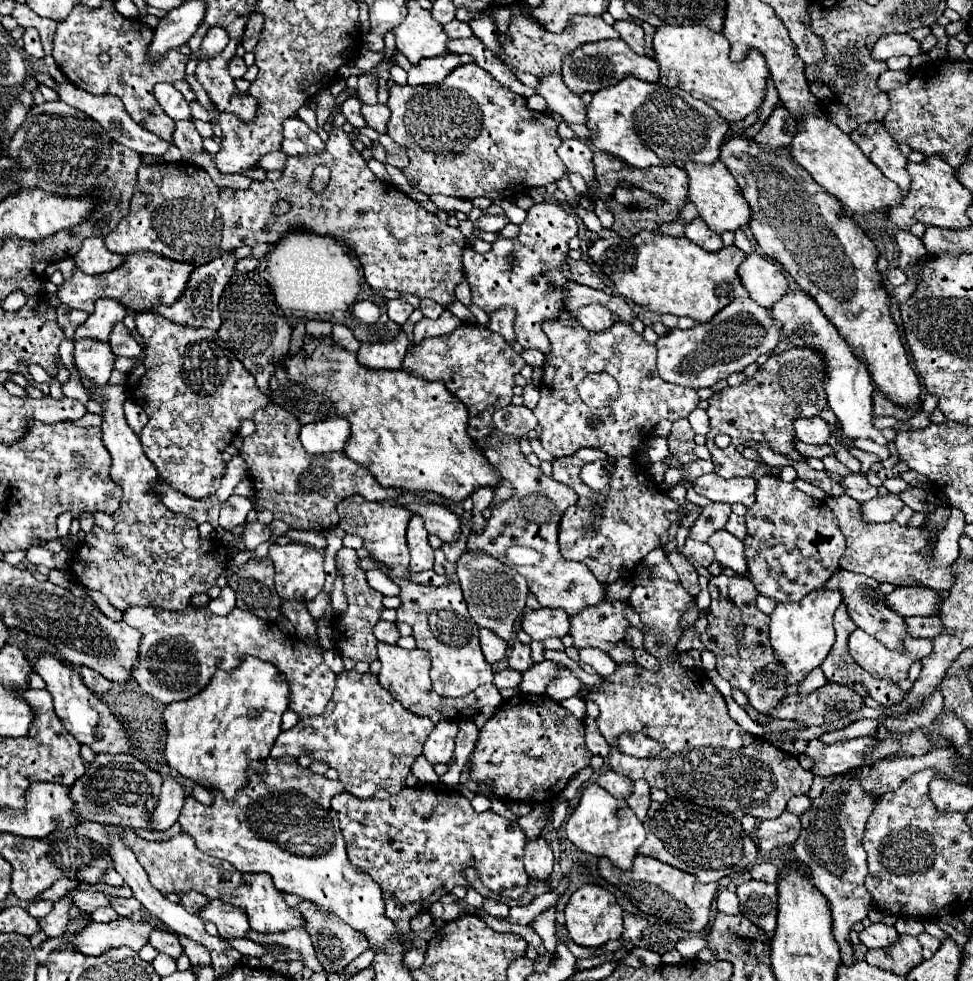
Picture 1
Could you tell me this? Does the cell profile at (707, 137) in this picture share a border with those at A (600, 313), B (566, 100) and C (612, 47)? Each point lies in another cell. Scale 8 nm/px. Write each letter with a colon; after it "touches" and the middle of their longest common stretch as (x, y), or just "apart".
A: apart
B: touches (585, 115)
C: touches (623, 79)

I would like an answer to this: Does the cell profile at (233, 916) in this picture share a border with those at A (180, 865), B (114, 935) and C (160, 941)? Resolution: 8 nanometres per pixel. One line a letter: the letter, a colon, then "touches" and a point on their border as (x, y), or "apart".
A: touches (236, 906)
B: apart
C: apart

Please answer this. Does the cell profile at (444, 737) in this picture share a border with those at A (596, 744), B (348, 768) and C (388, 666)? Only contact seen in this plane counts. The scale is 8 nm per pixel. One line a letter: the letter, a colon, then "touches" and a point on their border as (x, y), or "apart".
A: apart
B: touches (426, 739)
C: touches (447, 719)

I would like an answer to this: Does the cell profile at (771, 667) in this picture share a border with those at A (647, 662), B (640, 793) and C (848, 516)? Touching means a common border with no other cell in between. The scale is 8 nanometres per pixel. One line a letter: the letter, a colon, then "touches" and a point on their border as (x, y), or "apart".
A: apart
B: apart
C: apart

